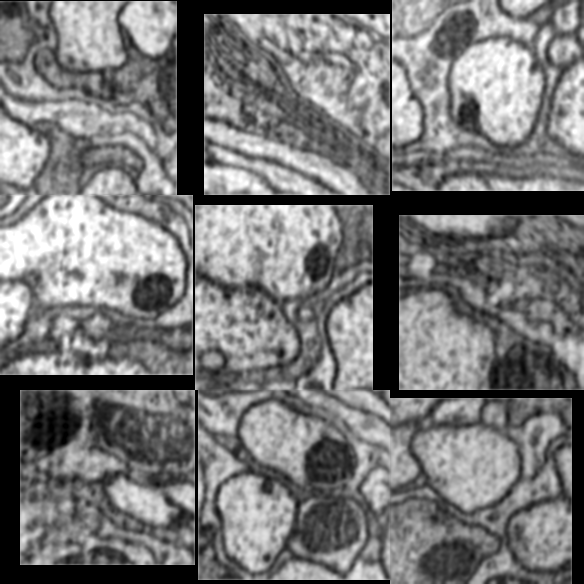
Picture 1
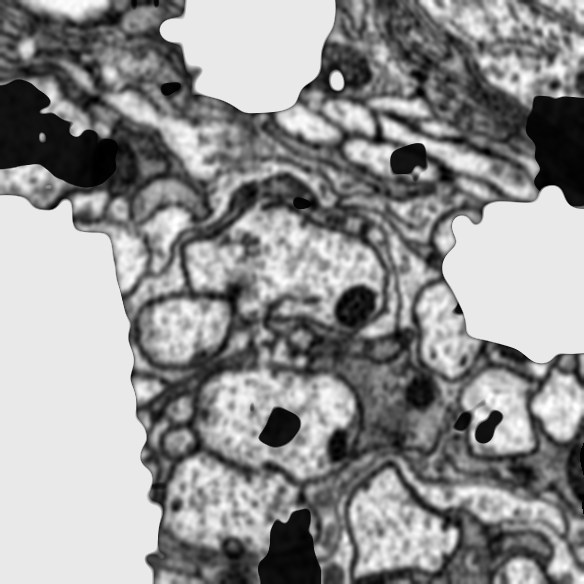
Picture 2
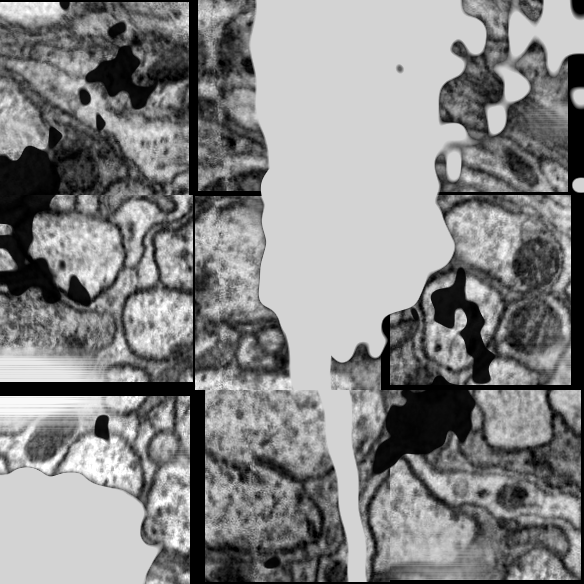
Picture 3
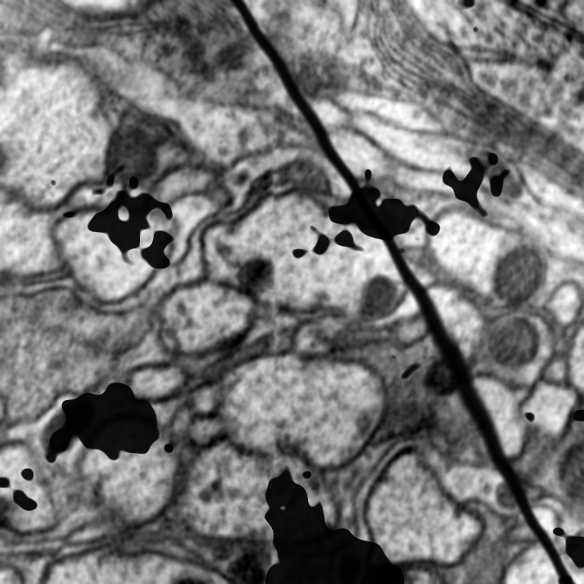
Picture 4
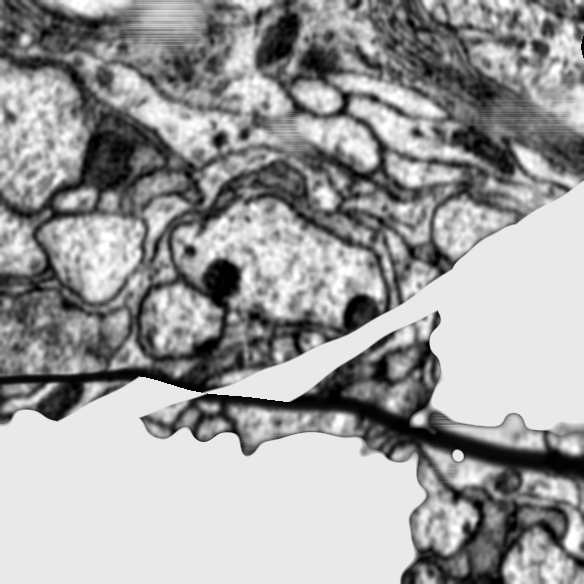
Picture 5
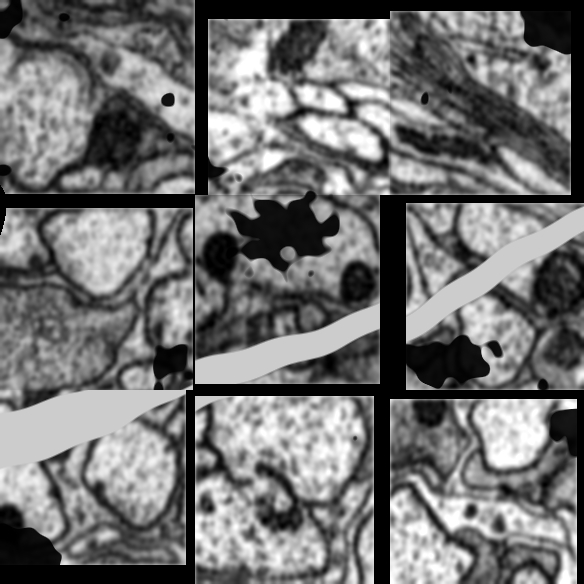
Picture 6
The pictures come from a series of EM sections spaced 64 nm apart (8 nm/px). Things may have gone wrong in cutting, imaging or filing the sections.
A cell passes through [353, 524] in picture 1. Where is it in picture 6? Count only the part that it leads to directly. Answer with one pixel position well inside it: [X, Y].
[564, 356]

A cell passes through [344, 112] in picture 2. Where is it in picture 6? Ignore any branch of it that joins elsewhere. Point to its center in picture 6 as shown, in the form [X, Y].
[323, 97]

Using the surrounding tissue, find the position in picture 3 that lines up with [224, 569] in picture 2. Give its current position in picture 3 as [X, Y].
[217, 568]

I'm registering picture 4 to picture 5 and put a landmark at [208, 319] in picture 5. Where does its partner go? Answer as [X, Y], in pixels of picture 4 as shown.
[240, 313]

